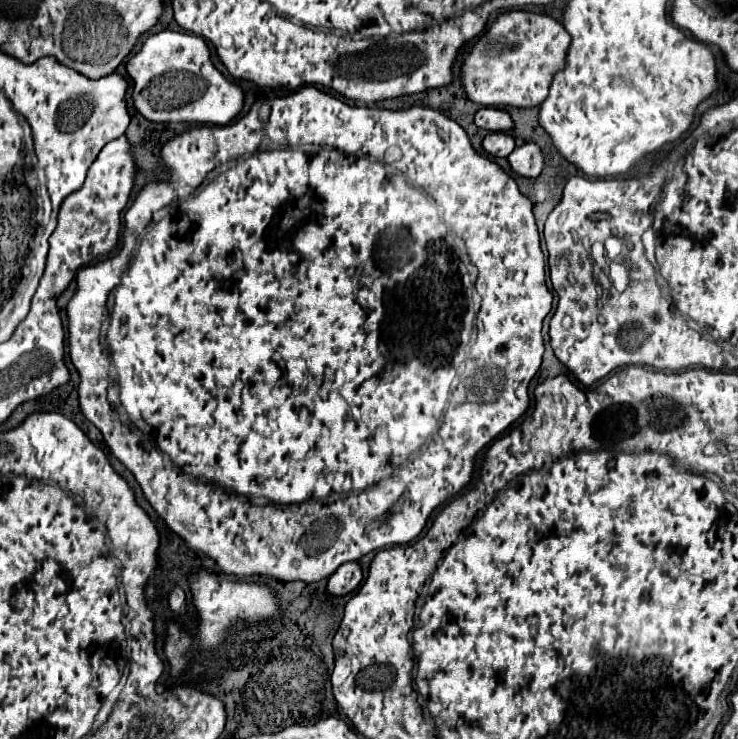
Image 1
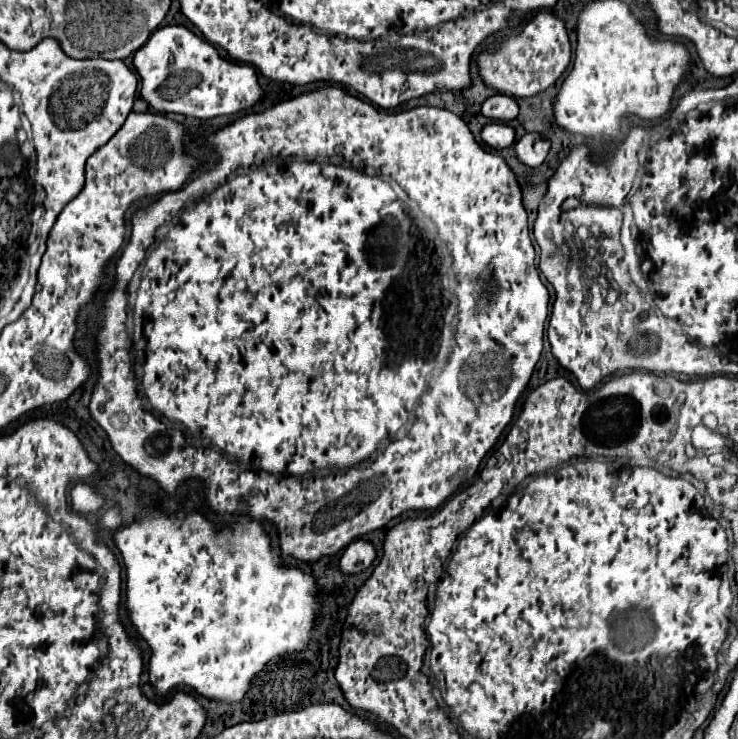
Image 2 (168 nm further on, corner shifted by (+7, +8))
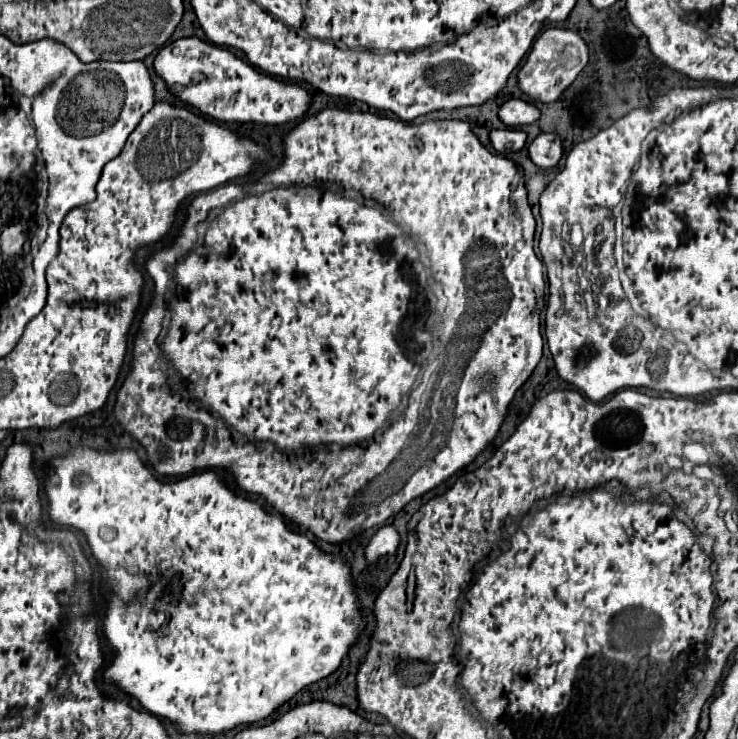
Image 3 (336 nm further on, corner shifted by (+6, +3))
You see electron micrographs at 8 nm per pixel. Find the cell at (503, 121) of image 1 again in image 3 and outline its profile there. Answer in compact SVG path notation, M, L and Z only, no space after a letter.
M508 99L500 107L498 115L500 115L500 121L508 127L522 127L522 125L534 123L540 117L540 111L522 99Z

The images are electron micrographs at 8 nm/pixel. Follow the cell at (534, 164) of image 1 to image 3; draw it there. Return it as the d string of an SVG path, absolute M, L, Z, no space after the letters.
M540 133L528 147L530 161L540 169L554 167L562 157L562 141L554 133Z

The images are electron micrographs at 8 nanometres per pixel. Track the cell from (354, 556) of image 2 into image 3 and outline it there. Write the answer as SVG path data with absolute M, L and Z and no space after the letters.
M380 527L378 533L370 539L370 543L364 549L366 563L370 565L376 561L382 561L384 557L390 557L396 551L398 543L400 543L400 537L394 527Z

